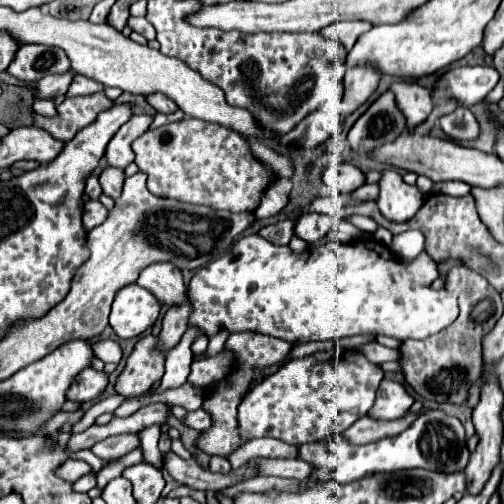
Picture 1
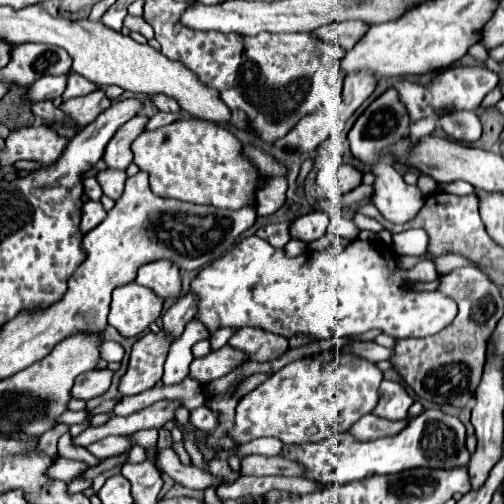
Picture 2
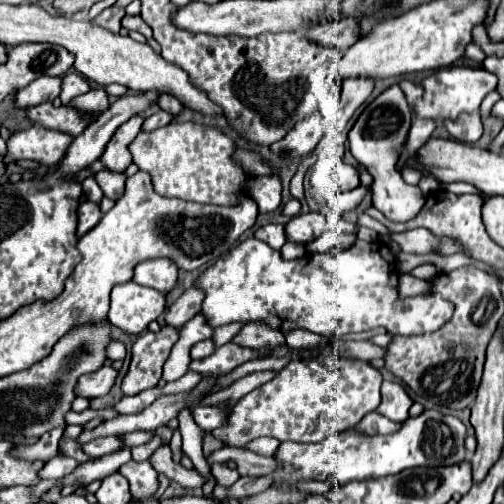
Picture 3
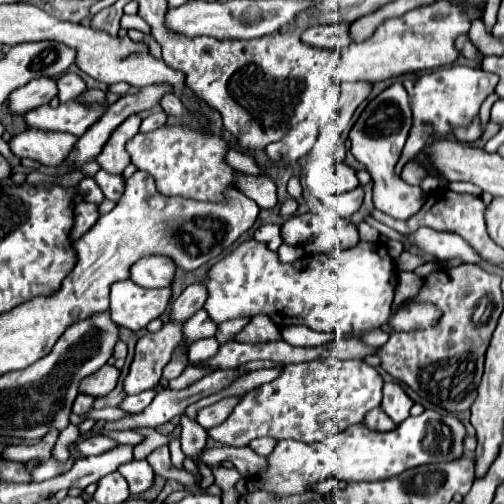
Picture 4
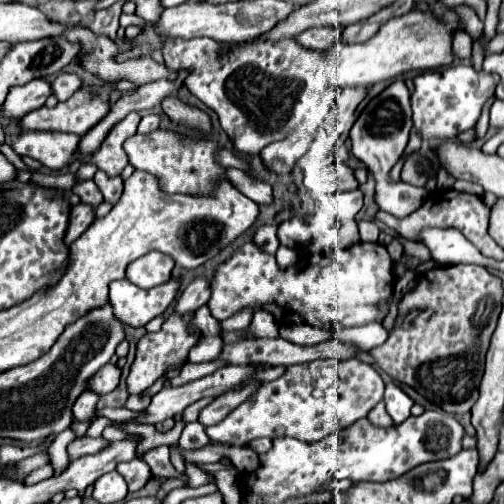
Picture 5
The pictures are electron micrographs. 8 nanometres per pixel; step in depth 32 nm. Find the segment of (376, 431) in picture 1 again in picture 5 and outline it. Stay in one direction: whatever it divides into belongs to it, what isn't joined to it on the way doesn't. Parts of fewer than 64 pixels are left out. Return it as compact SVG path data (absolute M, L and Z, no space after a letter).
M384 402L376 404L376 406L368 412L368 420L372 420L374 424L380 424L380 426L392 424L392 418L388 416L388 412L386 412L386 408L384 408Z

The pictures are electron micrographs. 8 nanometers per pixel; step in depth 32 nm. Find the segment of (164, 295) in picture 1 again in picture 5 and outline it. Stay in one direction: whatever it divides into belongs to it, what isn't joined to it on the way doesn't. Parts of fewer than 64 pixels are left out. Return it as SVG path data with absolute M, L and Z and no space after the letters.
M152 250L126 268L126 280L134 282L140 288L154 288L170 278L172 268L174 264L170 256Z

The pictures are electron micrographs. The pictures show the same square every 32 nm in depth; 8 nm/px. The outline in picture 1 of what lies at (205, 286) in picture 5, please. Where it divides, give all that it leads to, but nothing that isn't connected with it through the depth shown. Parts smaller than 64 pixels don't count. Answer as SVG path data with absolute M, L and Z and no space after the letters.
M186 300L184 304L178 304L176 308L168 308L168 312L162 318L162 332L160 332L160 350L170 350L184 334L188 326L188 318L192 314L192 302Z

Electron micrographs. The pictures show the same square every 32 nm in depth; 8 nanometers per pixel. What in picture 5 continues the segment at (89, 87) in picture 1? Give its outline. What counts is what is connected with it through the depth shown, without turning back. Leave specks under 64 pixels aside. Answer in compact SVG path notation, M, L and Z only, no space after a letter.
M60 74L60 76L56 76L54 82L50 82L52 94L60 102L68 100L72 96L72 92L76 92L76 88L80 88L80 86L82 86L82 82L80 82L80 78L76 74Z

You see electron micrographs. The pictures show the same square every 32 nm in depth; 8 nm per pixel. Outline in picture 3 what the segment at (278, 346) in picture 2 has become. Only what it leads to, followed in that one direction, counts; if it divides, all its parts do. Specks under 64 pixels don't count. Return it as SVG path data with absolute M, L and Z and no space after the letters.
M256 320L252 324L244 324L242 330L232 338L232 342L244 344L244 346L250 346L250 348L266 350L270 346L284 344L284 336L282 336L282 332L264 324L262 320Z

